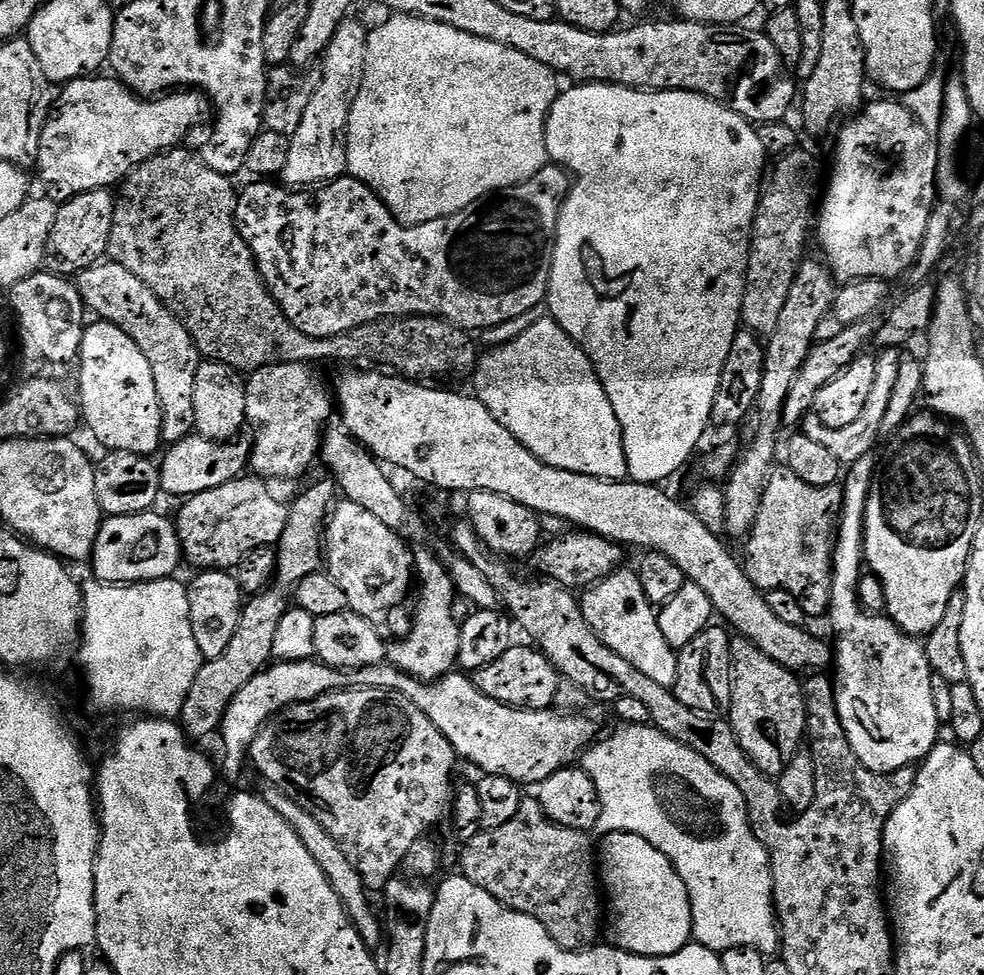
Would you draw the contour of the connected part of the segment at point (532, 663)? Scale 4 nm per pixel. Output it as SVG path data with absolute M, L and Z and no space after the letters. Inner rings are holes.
M511 646L494 662L482 666L471 673L471 680L486 698L494 698L494 702L502 702L511 708L525 708L535 712L551 709L556 700L556 691L562 685L562 677L556 667L546 659L544 653L535 646L518 648Z

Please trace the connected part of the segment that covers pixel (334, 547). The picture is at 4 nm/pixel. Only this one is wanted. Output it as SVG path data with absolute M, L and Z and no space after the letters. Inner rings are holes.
M341 499L331 509L324 529L326 575L338 582L339 588L346 593L349 609L362 618L381 622L380 620L387 618L388 612L394 611L408 596L408 583L413 583L414 580L414 552L400 541L400 537L402 536L399 531L374 518L374 514L358 506L358 502Z

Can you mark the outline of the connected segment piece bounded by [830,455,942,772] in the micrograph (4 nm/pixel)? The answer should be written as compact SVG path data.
M871 455L858 458L858 460L847 469L846 475L842 480L844 505L840 508L840 518L834 537L834 547L832 549L832 602L830 605L830 617L832 616L832 632L836 635L836 644L834 640L834 669L836 668L834 687L836 690L836 701L838 702L840 721L844 727L846 738L854 750L856 760L859 761L863 767L868 768L872 772L897 772L900 768L919 765L921 761L932 753L932 749L935 748L938 743L938 737L936 737L936 735L939 734L940 728L942 728L942 722L938 718L938 710L934 710L934 690L932 689L932 677L934 673L924 653L923 643L921 643L917 637L906 635L893 620L888 619L887 615L865 611L860 604L858 590L862 575L860 564L862 568L862 561L864 560L864 515L866 514L866 502L868 501L868 495L872 489L872 479L876 473L877 465L877 461L872 459L873 457Z

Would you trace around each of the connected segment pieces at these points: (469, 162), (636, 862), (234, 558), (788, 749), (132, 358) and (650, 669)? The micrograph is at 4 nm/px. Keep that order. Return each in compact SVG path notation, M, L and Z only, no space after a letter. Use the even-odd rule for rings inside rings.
M403 14L389 15L389 20L381 28L372 28L368 33L366 46L365 78L358 98L350 112L347 134L348 167L347 175L353 180L360 180L379 196L380 200L403 224L421 224L434 222L434 218L452 216L458 210L470 208L475 200L491 197L492 193L507 190L515 184L525 184L530 178L538 175L549 163L546 150L546 122L556 97L560 95L561 85L556 85L557 73L547 68L542 62L530 58L513 48L466 34L454 26L446 26L437 20L424 20L421 16ZM452 108L460 120L472 120L472 132L456 132L456 120L448 116Z
M610 832L603 837L604 840L598 844L598 879L602 885L603 895L606 897L606 928L612 931L611 943L615 947L620 948L623 952L633 952L635 956L672 956L678 950L682 950L692 940L692 911L690 910L690 898L686 886L682 882L682 878L678 878L678 874L674 870L674 866L670 862L670 858L666 858L666 854L662 854L662 850L658 850L654 846L650 846L650 842L646 842L646 838L642 838L638 834L630 834L629 832Z
M245 474L238 480L231 480L214 490L194 494L183 501L180 513L174 516L176 533L180 539L180 551L183 559L197 564L200 570L232 570L246 558L251 551L259 547L271 548L280 543L282 530L286 530L286 518L289 505L283 504L278 497L272 496L269 481Z
M748 640L732 641L732 706L730 723L751 767L772 778L779 778L792 757L801 751L808 730L804 689L797 673L766 658Z
M95 323L85 327L78 357L78 403L83 423L88 423L101 449L139 456L152 456L156 451L159 453L162 445L162 410L158 390L154 390L154 370L150 370L150 362L146 362L146 354L138 350L134 338L113 324Z
M617 570L587 589L580 600L580 609L584 611L586 622L595 630L597 638L610 646L610 650L622 654L634 670L646 674L646 678L658 682L658 686L675 689L678 678L677 649L662 638L662 630L658 630L657 609L646 598L639 575L635 571L624 571Z

